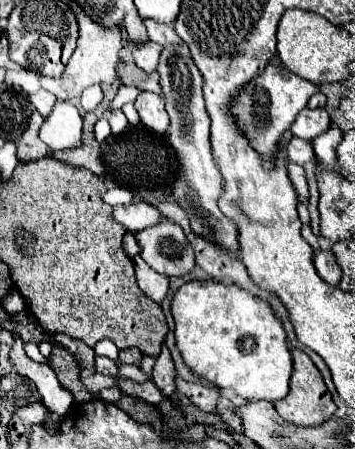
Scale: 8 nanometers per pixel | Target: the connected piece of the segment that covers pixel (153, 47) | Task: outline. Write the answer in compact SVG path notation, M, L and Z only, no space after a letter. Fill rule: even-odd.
M151 41L133 43L133 59L135 59L137 67L141 67L145 71L155 71L159 53L161 53L161 45L157 45L157 43L151 43Z

